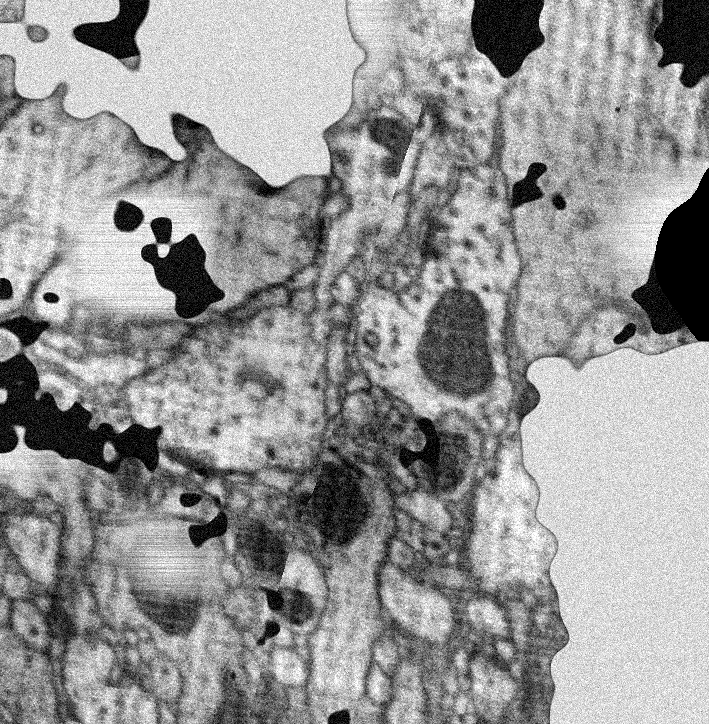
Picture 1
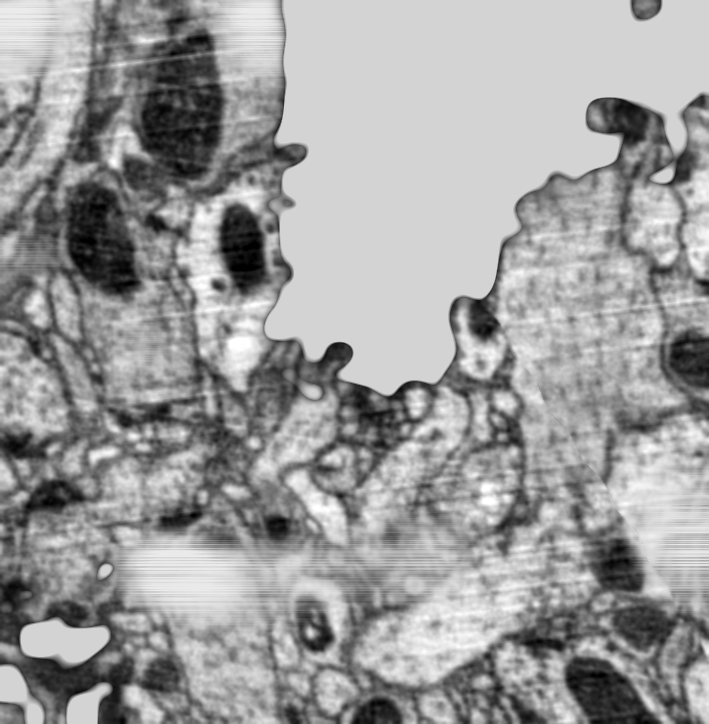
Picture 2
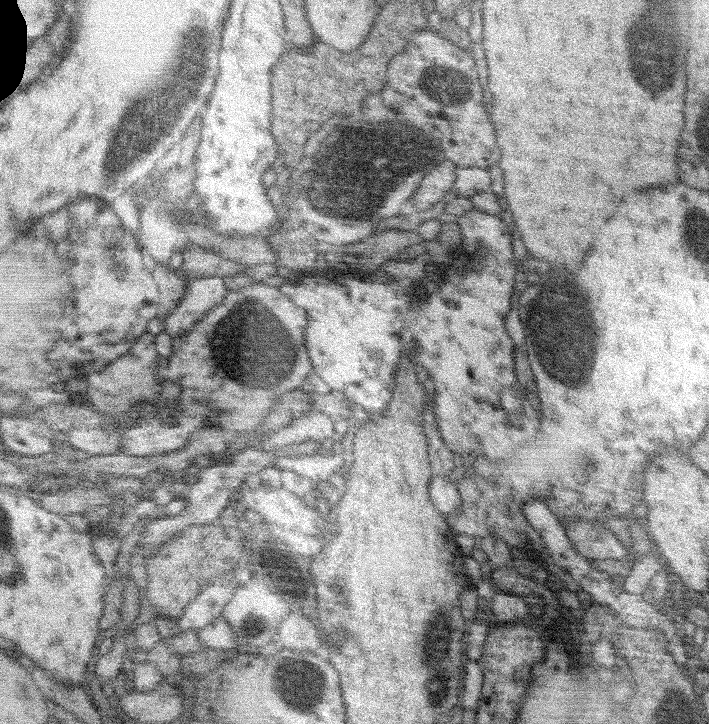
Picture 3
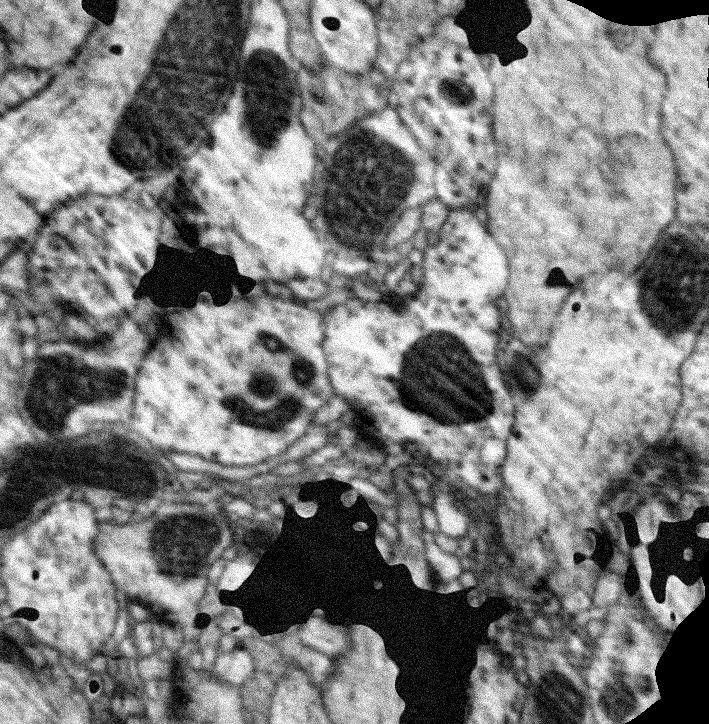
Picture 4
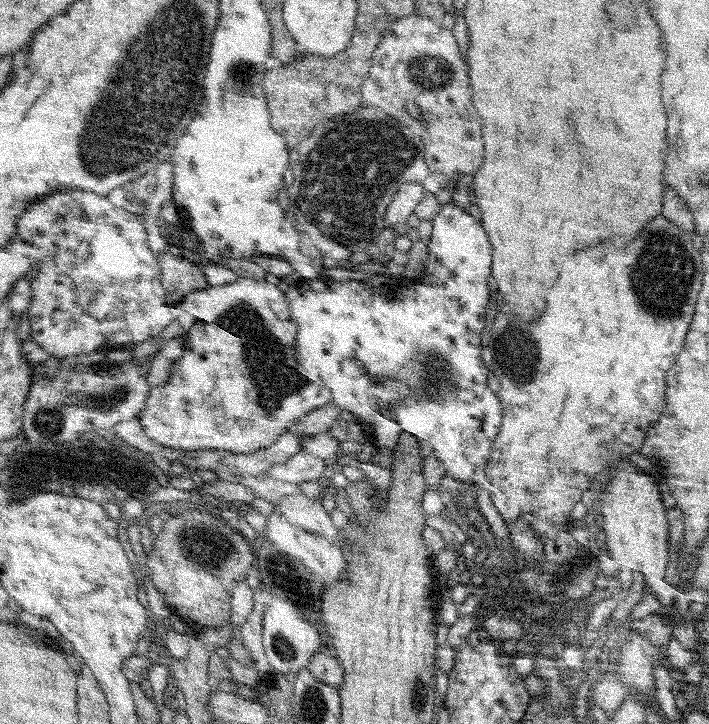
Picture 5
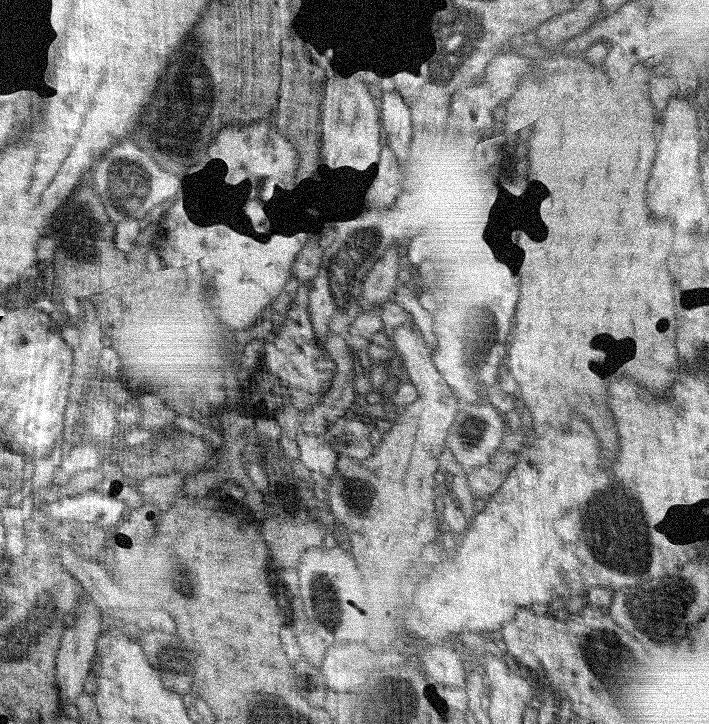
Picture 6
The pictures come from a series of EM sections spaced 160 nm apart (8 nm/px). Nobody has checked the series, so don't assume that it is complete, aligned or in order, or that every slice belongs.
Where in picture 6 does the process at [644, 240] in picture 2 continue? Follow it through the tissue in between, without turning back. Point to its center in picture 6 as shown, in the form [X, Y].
[675, 187]

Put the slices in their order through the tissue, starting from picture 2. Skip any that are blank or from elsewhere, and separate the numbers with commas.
2, 6, 1, 4, 5, 3

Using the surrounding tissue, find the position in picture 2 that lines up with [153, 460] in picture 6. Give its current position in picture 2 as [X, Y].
[151, 484]

